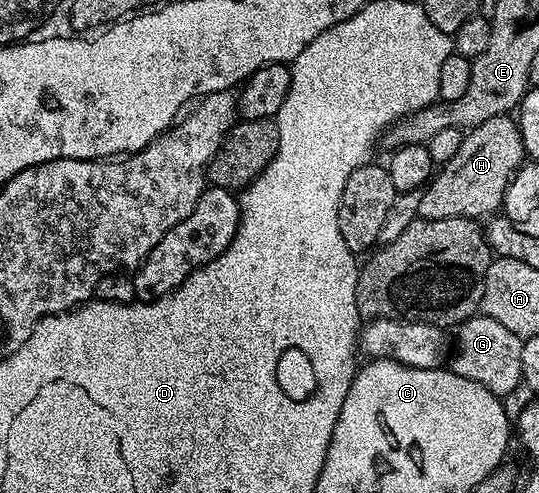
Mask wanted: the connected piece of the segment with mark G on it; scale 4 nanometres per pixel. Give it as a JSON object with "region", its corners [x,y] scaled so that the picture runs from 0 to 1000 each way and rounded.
{"region":[[[881,641],[855,655],[848,663],[846,675],[850,675],[850,704],[844,710],[840,704],[839,724],[831,734],[833,748],[840,751],[842,757],[861,763],[898,787],[905,787],[905,795],[926,803],[950,795],[954,787],[970,777],[967,751],[970,688],[961,686],[957,673],[942,673],[942,665],[935,665],[935,657],[920,657],[920,649],[913,649],[911,645]]]}

